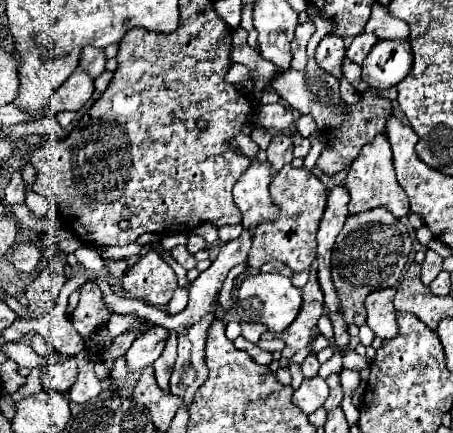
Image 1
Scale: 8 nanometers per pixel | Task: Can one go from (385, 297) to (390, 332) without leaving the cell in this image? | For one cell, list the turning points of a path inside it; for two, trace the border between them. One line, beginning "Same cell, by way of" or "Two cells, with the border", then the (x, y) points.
Same cell, by way of (375, 316)

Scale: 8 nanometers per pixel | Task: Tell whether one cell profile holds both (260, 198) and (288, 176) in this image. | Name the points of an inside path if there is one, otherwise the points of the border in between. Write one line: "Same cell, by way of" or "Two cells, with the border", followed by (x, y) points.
Two cells, with the border (253, 231), (262, 222), (277, 218), (277, 208), (269, 191), (273, 175)

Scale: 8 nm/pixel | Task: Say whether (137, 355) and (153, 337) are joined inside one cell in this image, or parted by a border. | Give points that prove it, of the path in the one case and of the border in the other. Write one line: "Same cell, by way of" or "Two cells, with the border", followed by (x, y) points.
Same cell, by way of (137, 354)

